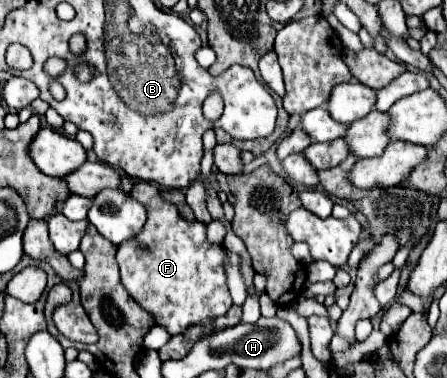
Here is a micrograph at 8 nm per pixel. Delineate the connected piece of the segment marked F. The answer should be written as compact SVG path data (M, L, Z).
M136 181L130 195L144 203L148 215L142 233L118 245L116 259L122 285L130 297L152 313L156 323L166 327L170 335L178 335L194 323L224 315L232 307L222 265L224 247L210 245L206 239L206 225L182 219L178 209L160 197L160 189L154 183Z

